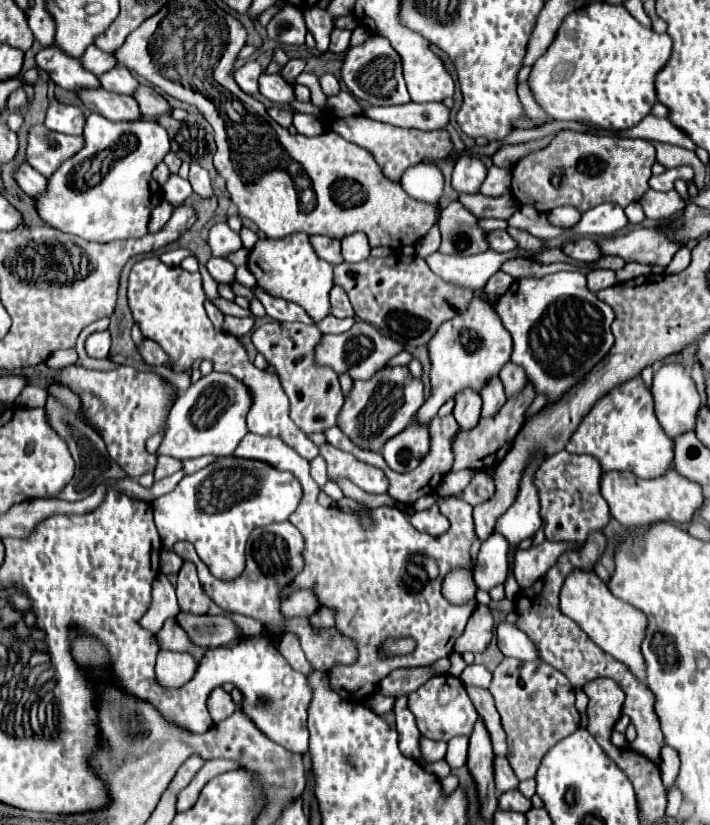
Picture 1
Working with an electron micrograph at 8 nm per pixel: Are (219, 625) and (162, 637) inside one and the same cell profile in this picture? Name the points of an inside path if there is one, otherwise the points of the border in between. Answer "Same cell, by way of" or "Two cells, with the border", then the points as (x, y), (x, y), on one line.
Two cells, with the border (178, 618), (190, 641), (198, 647), (208, 649)

